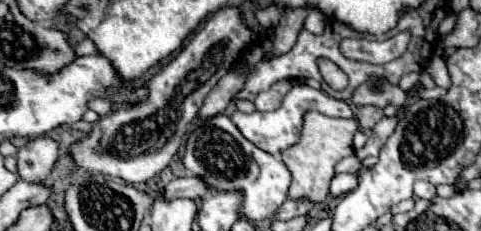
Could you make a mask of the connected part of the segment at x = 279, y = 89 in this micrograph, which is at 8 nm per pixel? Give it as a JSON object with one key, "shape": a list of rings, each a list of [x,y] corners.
{"shape":[[[278,81],[268,91],[258,93],[258,97],[254,99],[256,111],[274,111],[274,109],[278,109],[278,105],[282,105],[282,97],[290,91],[290,87],[292,87],[290,81]]]}

